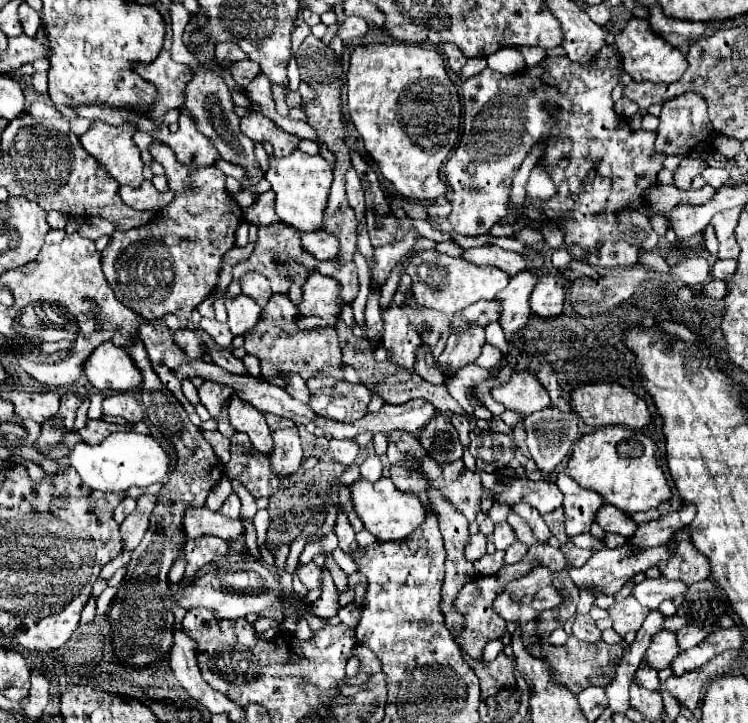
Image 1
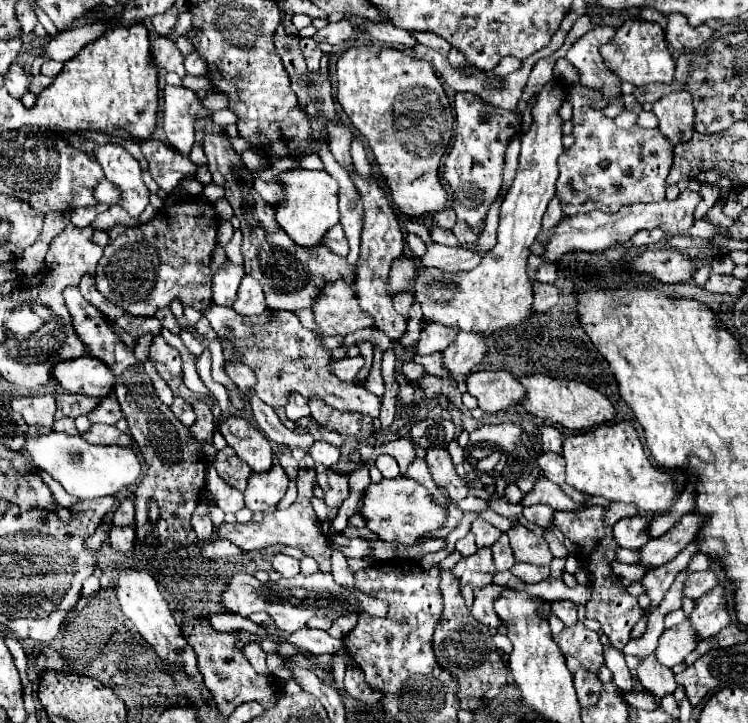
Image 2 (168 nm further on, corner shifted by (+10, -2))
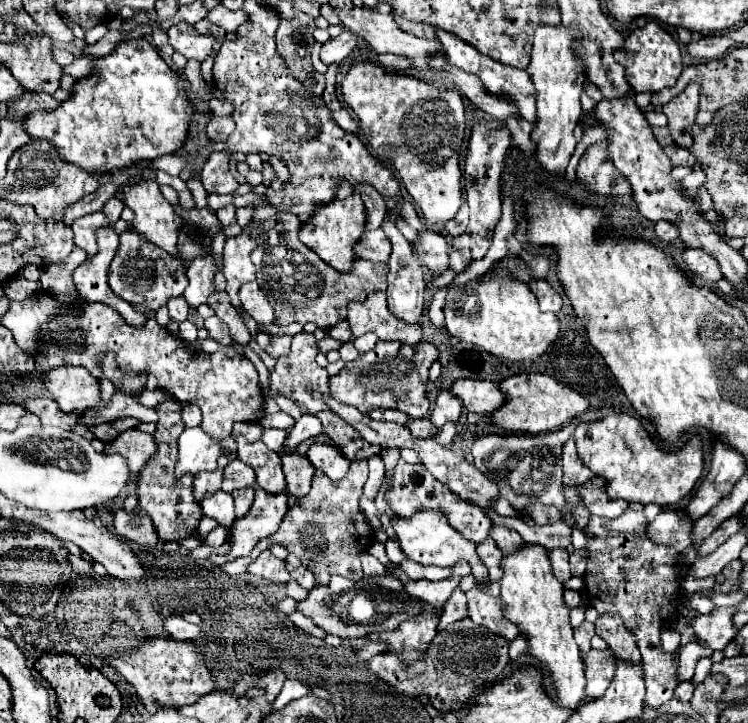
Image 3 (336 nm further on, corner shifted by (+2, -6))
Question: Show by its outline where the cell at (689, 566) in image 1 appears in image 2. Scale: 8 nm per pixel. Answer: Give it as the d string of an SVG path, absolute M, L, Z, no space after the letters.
M695 553L685 569L687 569L689 573L695 573L695 571L707 571L707 569L709 569L709 557L703 555L703 553Z

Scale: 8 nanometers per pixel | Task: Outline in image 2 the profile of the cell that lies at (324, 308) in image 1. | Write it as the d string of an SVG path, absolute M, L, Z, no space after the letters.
M343 279L327 283L321 289L313 303L313 319L321 335L349 335L373 325L373 319L357 307L353 283L345 283Z

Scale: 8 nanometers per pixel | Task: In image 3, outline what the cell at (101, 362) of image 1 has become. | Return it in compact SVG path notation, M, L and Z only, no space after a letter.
M57 367L45 371L41 381L65 413L89 411L99 403L99 381L85 367Z

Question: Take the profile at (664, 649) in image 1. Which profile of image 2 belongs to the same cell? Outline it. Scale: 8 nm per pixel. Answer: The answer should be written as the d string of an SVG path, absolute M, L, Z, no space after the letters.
M689 619L685 623L679 623L677 627L665 629L659 637L659 645L655 649L655 657L661 665L665 667L675 667L679 665L685 655L689 655L693 651L697 643L697 637L689 625Z

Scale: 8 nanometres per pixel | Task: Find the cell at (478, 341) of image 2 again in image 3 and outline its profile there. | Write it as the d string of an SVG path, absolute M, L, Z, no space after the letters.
M441 391L435 405L433 405L433 413L431 413L431 423L439 425L439 429L449 423L449 421L457 421L461 417L461 403L457 403L457 399L453 399L449 395L449 391Z

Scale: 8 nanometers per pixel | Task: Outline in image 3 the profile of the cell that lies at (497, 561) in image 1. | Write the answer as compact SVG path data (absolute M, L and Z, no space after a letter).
M487 537L483 543L477 545L477 555L479 555L481 561L487 565L487 569L489 569L489 579L491 579L491 581L499 581L499 579L501 579L499 563L501 563L501 559L503 559L503 553L501 553L501 549L497 547L497 543Z

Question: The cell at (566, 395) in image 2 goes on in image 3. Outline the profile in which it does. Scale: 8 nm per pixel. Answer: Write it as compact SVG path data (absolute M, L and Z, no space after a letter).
M521 373L513 375L509 379L499 381L499 389L505 393L505 403L495 409L489 419L497 429L513 431L513 433L525 433L525 435L537 435L543 431L551 431L563 425L563 421L575 419L579 413L587 411L589 403L585 397L581 397L571 387L565 387L557 383L553 377L543 373Z

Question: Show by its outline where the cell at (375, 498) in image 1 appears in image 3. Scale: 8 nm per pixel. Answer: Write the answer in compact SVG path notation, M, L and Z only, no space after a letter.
M419 511L419 515L413 515L413 519L393 519L393 529L399 537L399 545L405 551L405 555L421 565L437 565L437 567L453 567L457 561L467 561L471 565L471 573L475 577L475 587L483 587L489 583L487 567L481 563L481 559L475 553L475 545L467 539L461 539L457 531L445 523L445 515L437 515L437 511Z

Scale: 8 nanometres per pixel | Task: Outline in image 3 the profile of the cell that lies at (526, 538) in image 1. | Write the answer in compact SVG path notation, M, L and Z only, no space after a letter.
M553 549L549 551L549 559L551 559L551 567L553 567L553 575L565 583L567 579L571 579L571 571L569 571L569 553L565 549Z

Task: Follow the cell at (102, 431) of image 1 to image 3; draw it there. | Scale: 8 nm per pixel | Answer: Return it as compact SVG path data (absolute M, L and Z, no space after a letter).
M131 429L121 433L113 443L107 443L105 453L123 455L127 459L129 471L133 475L139 475L139 471L157 455L157 443L153 435L143 433L139 429Z

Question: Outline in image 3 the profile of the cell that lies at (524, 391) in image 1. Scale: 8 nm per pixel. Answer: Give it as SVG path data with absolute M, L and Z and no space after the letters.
M455 379L449 387L451 395L463 401L463 407L477 415L491 415L503 403L501 389L493 381Z

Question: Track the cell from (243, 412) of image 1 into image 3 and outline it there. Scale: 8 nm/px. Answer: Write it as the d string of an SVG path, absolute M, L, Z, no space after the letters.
M237 437L237 457L255 471L261 489L273 495L285 491L287 483L281 471L281 457L275 451L269 451L263 441L247 443L243 437Z

